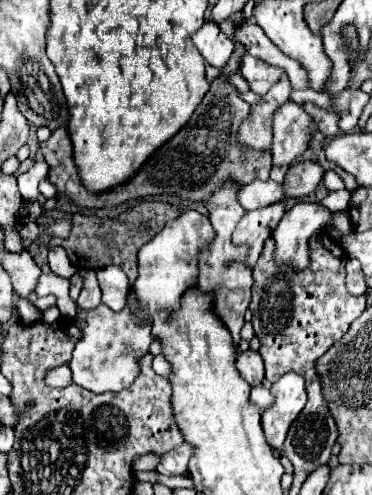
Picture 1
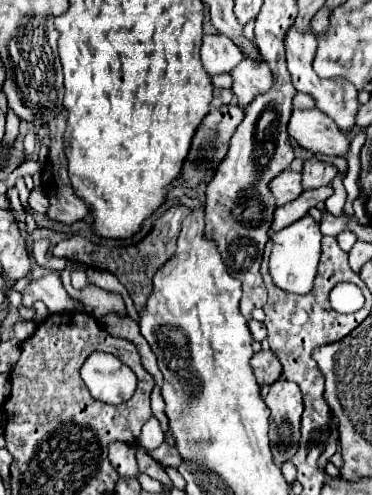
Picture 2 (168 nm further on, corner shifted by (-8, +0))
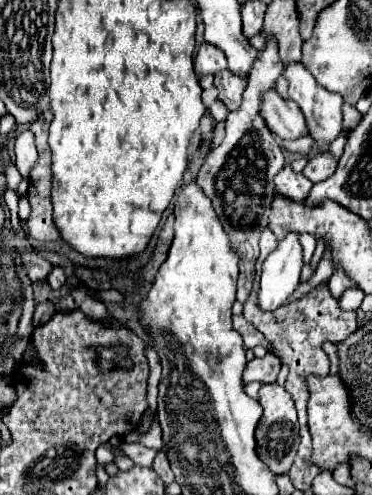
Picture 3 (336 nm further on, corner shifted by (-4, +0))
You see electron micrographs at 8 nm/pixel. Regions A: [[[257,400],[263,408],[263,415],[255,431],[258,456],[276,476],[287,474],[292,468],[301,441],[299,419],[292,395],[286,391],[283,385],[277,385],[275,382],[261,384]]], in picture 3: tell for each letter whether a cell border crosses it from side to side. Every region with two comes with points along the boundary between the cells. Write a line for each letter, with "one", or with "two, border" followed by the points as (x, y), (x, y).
A: one

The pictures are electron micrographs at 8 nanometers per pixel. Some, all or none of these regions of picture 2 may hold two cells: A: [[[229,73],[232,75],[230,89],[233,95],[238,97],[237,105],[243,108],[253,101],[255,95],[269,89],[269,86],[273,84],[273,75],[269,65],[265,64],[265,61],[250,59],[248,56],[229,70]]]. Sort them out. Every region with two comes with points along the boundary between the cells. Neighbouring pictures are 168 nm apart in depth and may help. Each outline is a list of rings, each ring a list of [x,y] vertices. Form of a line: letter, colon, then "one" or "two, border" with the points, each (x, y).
A: one

